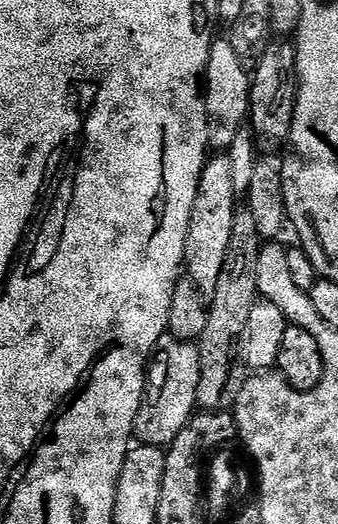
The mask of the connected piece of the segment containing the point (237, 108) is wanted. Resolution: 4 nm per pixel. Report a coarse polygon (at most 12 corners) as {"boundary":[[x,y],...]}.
{"boundary":[[213,40],[202,96],[208,144],[227,151],[249,120],[249,66]]}

